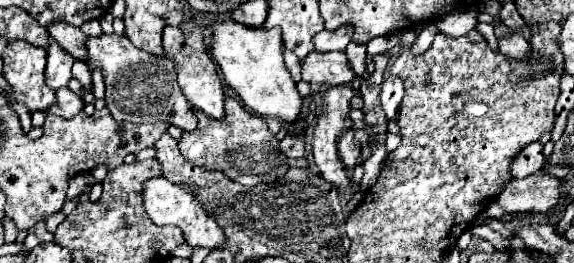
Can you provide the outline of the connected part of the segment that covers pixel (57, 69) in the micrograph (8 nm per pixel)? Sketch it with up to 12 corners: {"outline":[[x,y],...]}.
{"outline":[[49,41],[47,85],[67,87],[75,59]]}

